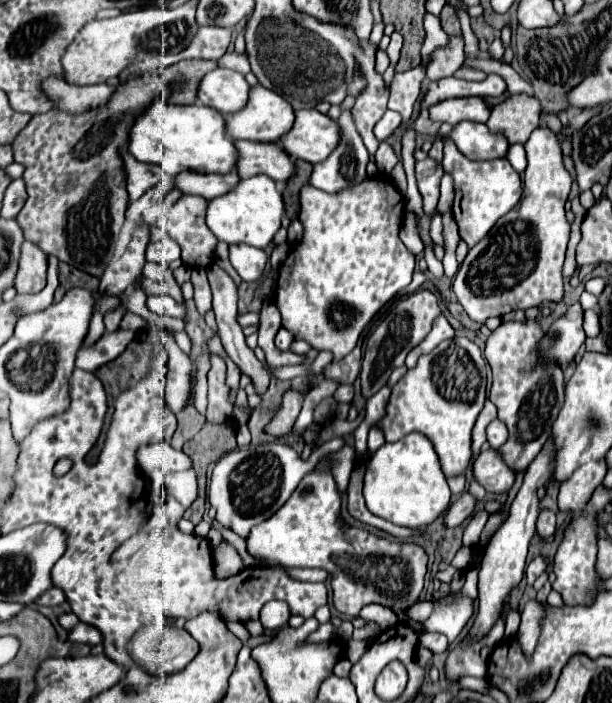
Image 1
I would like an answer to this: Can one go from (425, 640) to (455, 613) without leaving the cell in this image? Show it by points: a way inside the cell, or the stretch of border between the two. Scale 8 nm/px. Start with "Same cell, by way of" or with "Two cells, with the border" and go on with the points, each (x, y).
Two cells, with the border (421, 632), (439, 632), (440, 634), (445, 634), (446, 638), (449, 640), (449, 643)

